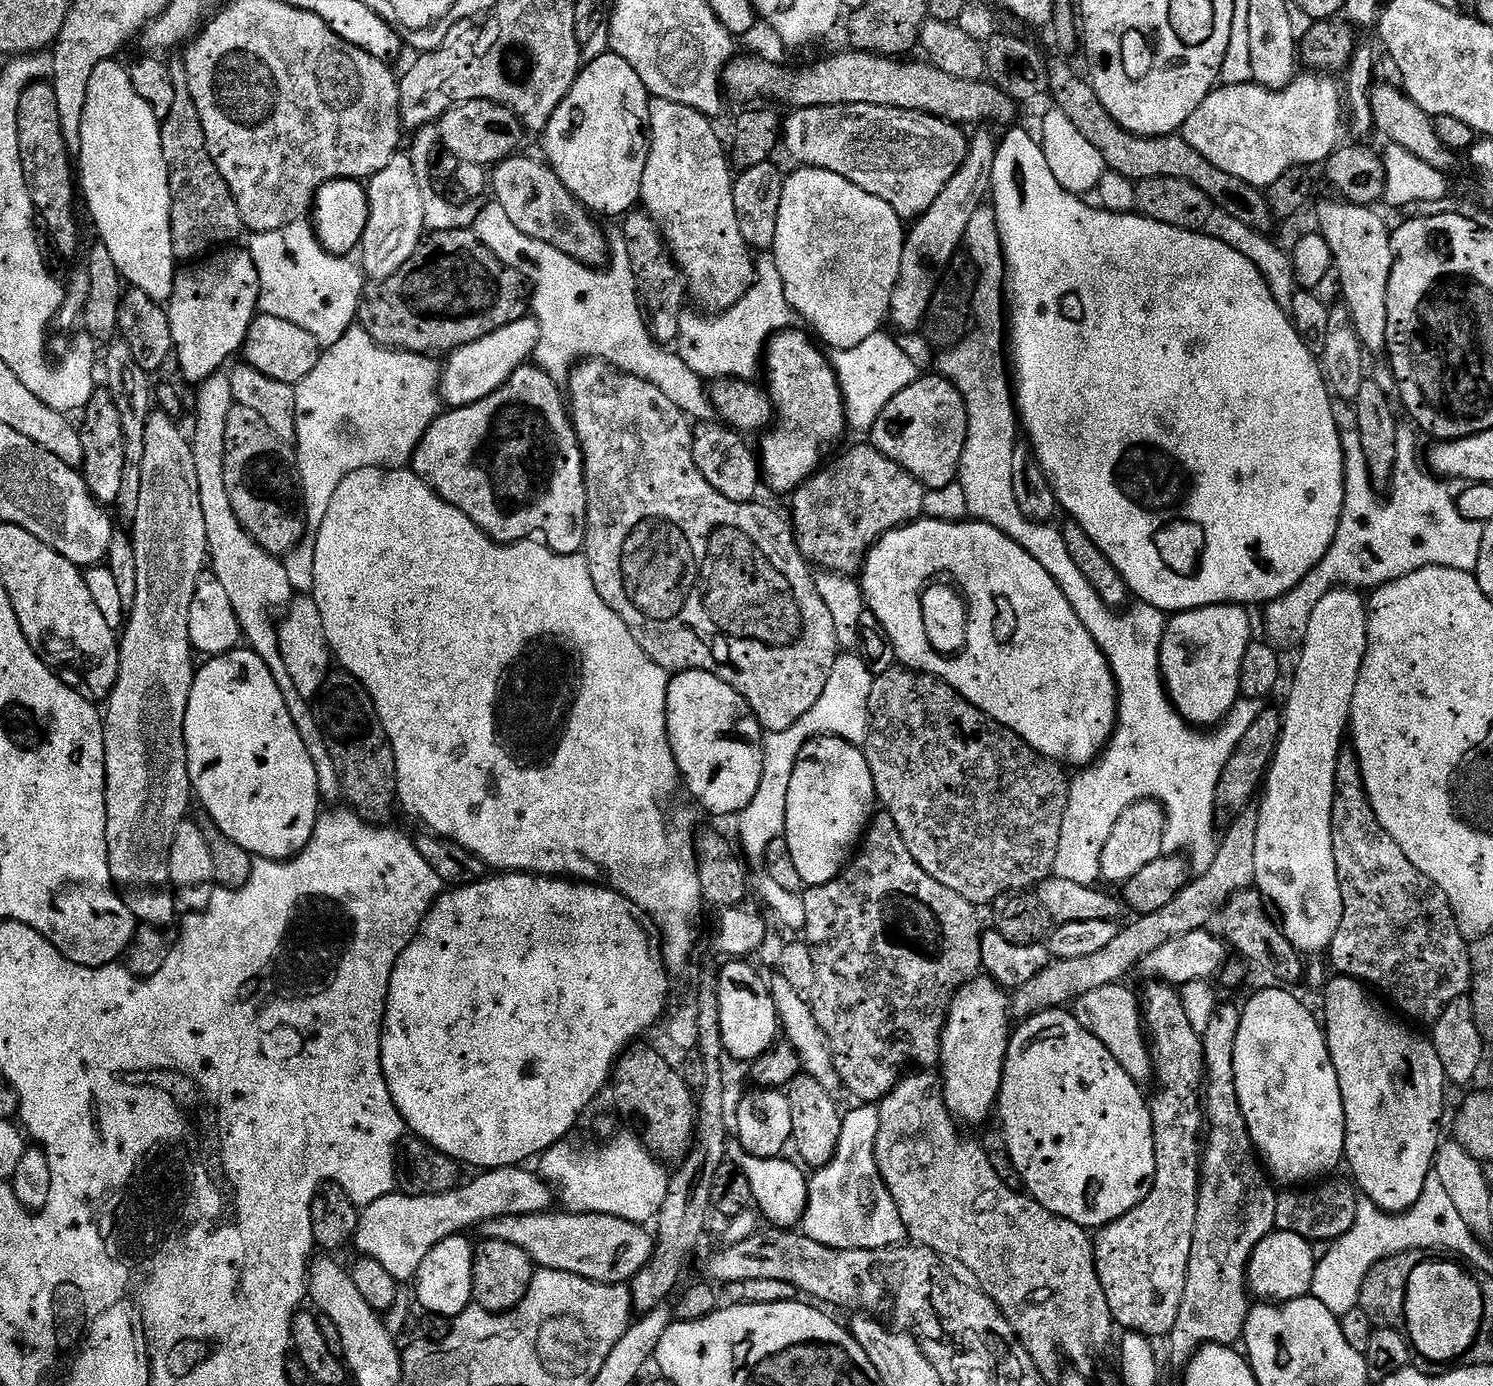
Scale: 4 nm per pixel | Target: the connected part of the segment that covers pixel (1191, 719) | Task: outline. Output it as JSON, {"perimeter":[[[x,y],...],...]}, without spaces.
{"perimeter":[[[1211,604],[1205,608],[1175,613],[1168,620],[1168,628],[1164,631],[1160,647],[1160,675],[1164,677],[1169,700],[1189,724],[1215,726],[1223,721],[1237,700],[1241,699],[1242,658],[1246,658],[1248,645],[1254,640],[1248,612],[1247,607],[1238,604]]]}

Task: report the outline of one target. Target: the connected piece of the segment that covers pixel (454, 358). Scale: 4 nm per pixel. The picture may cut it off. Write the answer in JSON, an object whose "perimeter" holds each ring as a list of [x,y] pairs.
{"perimeter":[[[525,314],[518,322],[478,338],[478,342],[463,344],[447,353],[443,361],[438,381],[441,401],[449,409],[465,408],[467,404],[478,402],[502,387],[512,377],[514,370],[527,365],[536,355],[539,340],[539,322],[532,314]]]}

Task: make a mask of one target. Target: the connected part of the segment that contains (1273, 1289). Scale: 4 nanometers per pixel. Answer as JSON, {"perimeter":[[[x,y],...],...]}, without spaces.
{"perimeter":[[[1274,1230],[1254,1250],[1248,1263],[1247,1285],[1253,1297],[1264,1302],[1297,1300],[1309,1295],[1314,1282],[1314,1270],[1318,1259],[1313,1241],[1302,1238],[1293,1232]]]}

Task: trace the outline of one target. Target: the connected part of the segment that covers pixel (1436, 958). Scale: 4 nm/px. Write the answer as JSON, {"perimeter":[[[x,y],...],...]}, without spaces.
{"perimeter":[[[1352,750],[1341,751],[1336,763],[1332,849],[1344,903],[1342,922],[1330,949],[1335,971],[1371,986],[1377,993],[1385,992],[1410,1019],[1435,1022],[1454,998],[1469,995],[1472,987],[1470,944],[1456,925],[1444,891],[1427,874],[1418,870],[1406,854],[1402,854],[1402,846],[1398,846],[1398,842],[1394,842],[1392,835],[1378,822],[1364,789],[1360,763]]]}

